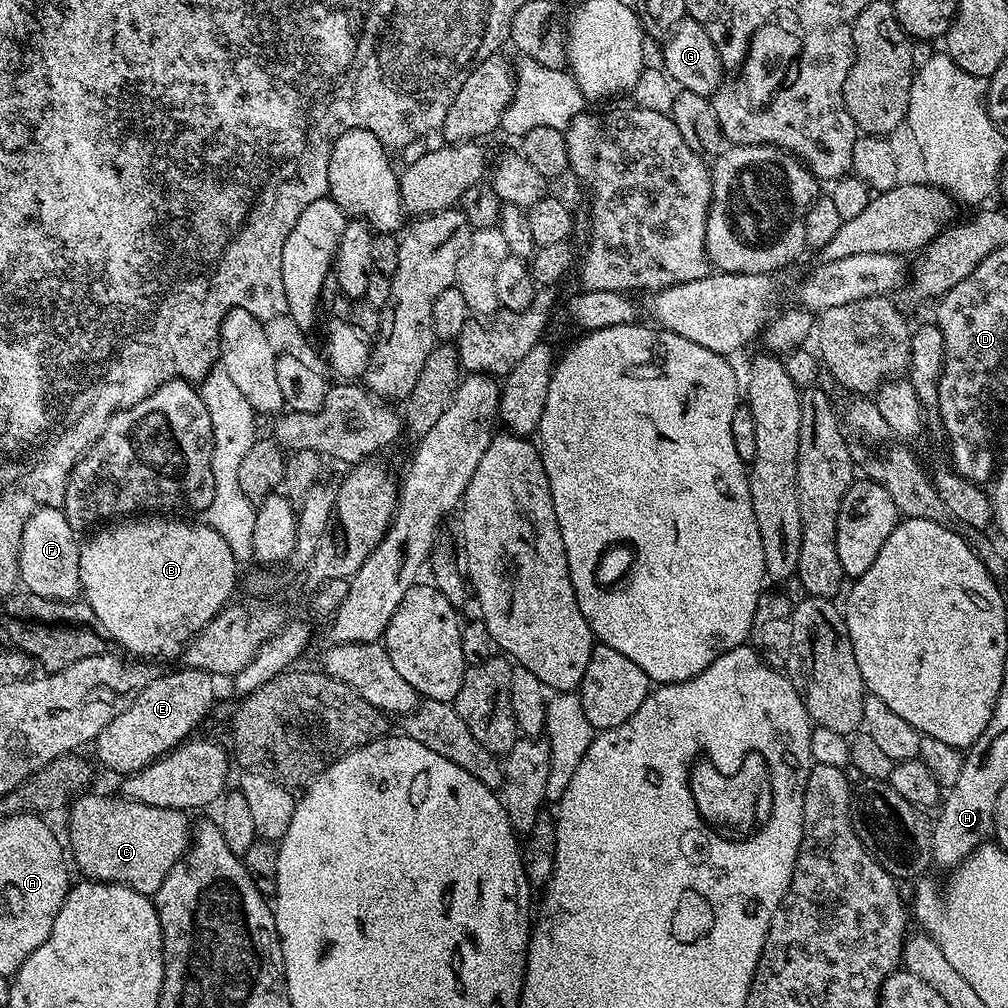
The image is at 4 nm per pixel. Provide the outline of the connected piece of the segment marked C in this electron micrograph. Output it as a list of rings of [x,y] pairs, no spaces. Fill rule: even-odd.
[[[85,794],[76,797],[72,801],[70,807],[67,809],[66,815],[68,815],[68,840],[66,836],[66,844],[70,849],[70,860],[73,865],[76,864],[80,867],[80,876],[90,880],[101,880],[107,884],[125,884],[130,886],[134,890],[138,890],[142,895],[152,898],[155,897],[158,886],[162,886],[162,882],[166,880],[166,874],[170,874],[170,870],[174,866],[174,862],[178,862],[183,858],[184,853],[188,851],[190,847],[190,841],[194,835],[193,825],[188,825],[187,811],[178,808],[163,808],[162,806],[146,806],[142,802],[137,800],[130,800],[127,798],[119,798],[115,800],[112,796],[92,796],[93,794]]]

